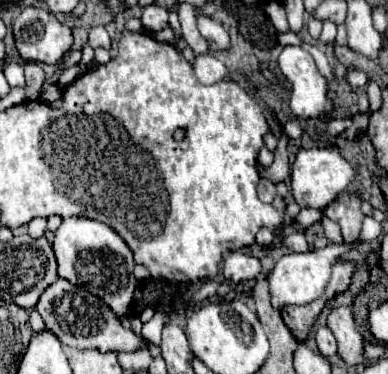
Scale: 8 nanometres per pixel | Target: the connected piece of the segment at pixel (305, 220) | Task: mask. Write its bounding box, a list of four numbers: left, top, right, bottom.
[295,209,323,229]

